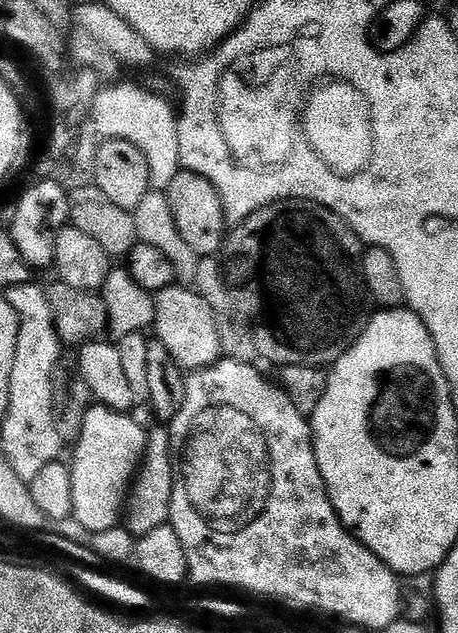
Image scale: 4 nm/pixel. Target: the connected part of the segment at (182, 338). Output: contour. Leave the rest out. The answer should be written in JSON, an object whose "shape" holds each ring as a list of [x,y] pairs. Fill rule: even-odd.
{"shape":[[[174,283],[155,294],[155,319],[151,326],[156,340],[171,351],[171,359],[185,371],[206,369],[222,360],[223,354],[219,343],[217,315],[203,300],[196,288]]]}

